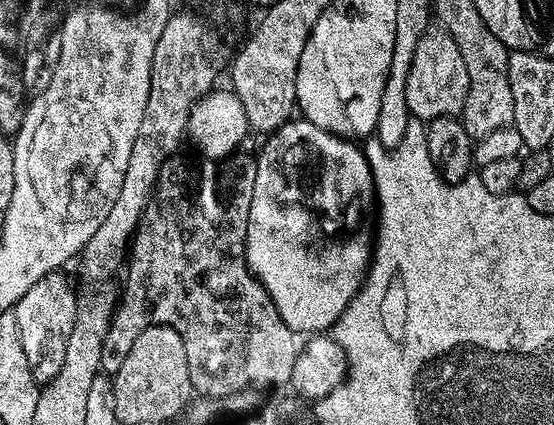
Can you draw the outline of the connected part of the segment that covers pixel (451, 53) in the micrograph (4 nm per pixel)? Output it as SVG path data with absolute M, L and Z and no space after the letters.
M430 27L415 47L415 59L411 59L411 71L407 75L407 107L416 120L427 123L440 117L457 117L464 114L469 90L467 63L459 55L455 39L446 29Z

